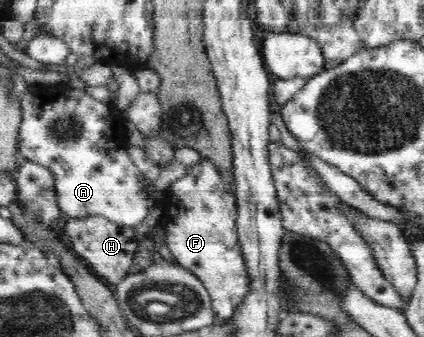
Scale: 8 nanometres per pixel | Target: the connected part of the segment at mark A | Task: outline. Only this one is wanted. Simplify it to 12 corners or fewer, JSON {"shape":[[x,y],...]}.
{"shape":[[29,86],[19,156],[59,209],[134,227],[151,205],[123,111]]}

